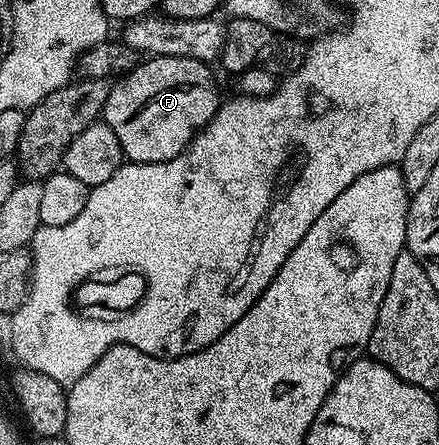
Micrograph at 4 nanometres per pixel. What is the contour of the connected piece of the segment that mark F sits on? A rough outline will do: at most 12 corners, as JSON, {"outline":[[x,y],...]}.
{"outline":[[147,57],[102,122],[128,162],[181,155],[221,96],[204,62]]}

